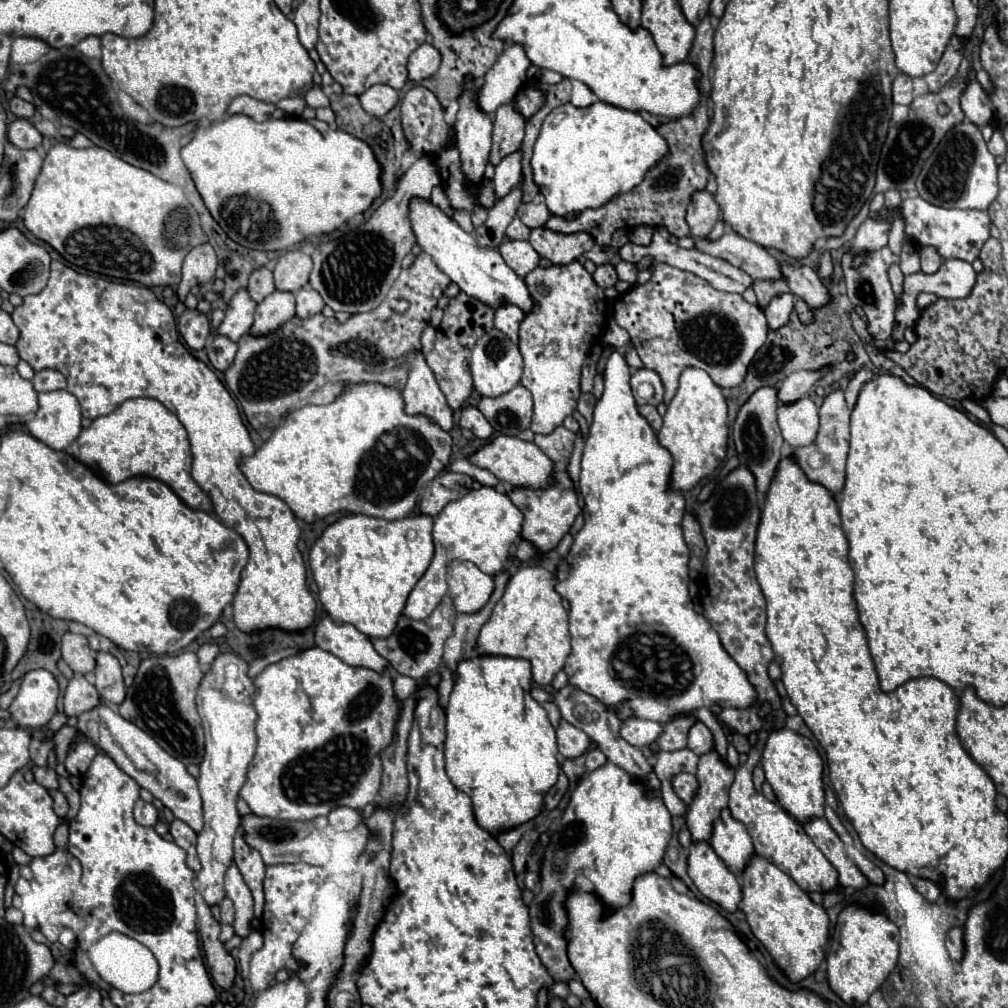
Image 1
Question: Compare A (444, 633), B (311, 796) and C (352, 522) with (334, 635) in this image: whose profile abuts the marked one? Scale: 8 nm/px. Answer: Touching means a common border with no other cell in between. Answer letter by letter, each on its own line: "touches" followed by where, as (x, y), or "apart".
A: touches (379, 654)
B: touches (349, 664)
C: touches (347, 623)

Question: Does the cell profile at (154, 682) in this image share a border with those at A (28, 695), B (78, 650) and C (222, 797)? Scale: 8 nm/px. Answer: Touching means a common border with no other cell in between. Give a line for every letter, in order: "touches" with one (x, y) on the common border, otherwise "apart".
A: apart
B: apart
C: touches (200, 717)

